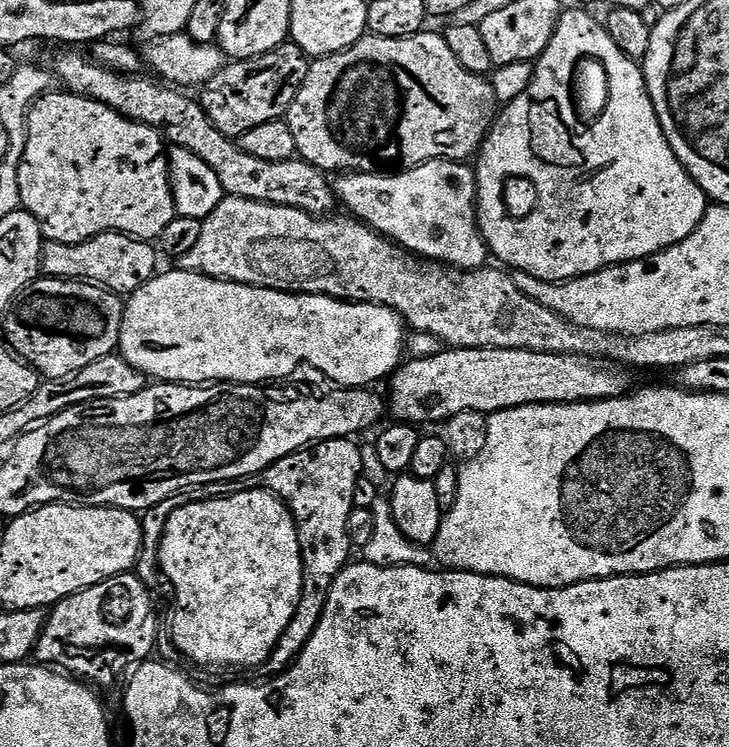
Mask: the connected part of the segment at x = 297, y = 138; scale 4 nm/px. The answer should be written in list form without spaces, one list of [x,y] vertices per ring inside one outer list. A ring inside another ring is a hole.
[[[425,30],[406,38],[365,34],[354,46],[313,59],[306,82],[286,117],[299,159],[325,174],[399,172],[431,160],[467,161],[480,151],[498,115],[491,83],[475,76],[450,50],[439,31]]]

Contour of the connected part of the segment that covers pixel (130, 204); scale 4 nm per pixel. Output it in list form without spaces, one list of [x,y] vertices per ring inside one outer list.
[[[49,90],[28,111],[28,137],[26,138],[26,148],[24,157],[21,160],[21,164],[18,166],[18,190],[21,191],[21,202],[23,211],[29,212],[31,216],[40,223],[40,229],[44,235],[45,241],[48,242],[62,242],[63,244],[77,244],[78,242],[86,242],[90,238],[94,238],[98,234],[103,232],[126,232],[130,236],[136,236],[140,240],[147,240],[149,242],[155,241],[162,234],[162,230],[166,230],[166,226],[170,226],[170,222],[176,217],[175,200],[172,197],[171,178],[168,171],[168,157],[166,155],[166,141],[159,131],[145,124],[139,124],[133,120],[127,120],[122,118],[122,114],[118,114],[114,110],[110,110],[110,106],[106,106],[102,102],[94,102],[93,100],[87,100],[81,96],[73,96],[71,92],[67,90]]]

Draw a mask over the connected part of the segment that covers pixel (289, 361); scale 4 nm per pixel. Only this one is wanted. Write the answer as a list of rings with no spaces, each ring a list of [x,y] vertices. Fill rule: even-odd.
[[[161,271],[155,277],[153,283],[144,284],[137,292],[131,293],[124,305],[119,355],[123,356],[126,362],[130,362],[130,366],[134,366],[140,372],[143,372],[145,377],[151,378],[153,381],[191,384],[193,386],[211,386],[217,382],[264,386],[269,382],[284,382],[287,376],[292,376],[299,370],[300,364],[309,364],[310,367],[317,368],[326,379],[333,380],[336,383],[333,385],[340,388],[367,388],[376,386],[379,380],[387,381],[402,363],[402,357],[406,352],[406,325],[400,313],[395,312],[392,308],[383,308],[380,304],[357,304],[346,300],[335,300],[332,296],[279,292],[273,288],[255,288],[249,284],[231,284],[229,280],[215,280],[202,275],[201,272],[175,271]]]

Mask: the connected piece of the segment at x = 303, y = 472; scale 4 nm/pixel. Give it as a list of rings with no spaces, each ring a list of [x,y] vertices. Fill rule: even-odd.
[[[352,438],[323,440],[320,444],[302,448],[274,462],[262,474],[263,487],[280,497],[296,519],[296,529],[300,531],[300,549],[304,555],[304,593],[290,626],[286,626],[286,634],[282,634],[267,662],[269,673],[287,672],[288,667],[300,657],[316,633],[332,583],[350,563],[348,555],[354,552],[354,545],[348,527],[354,509],[354,490],[362,478],[363,472],[360,471],[366,467],[361,445],[356,443]]]

